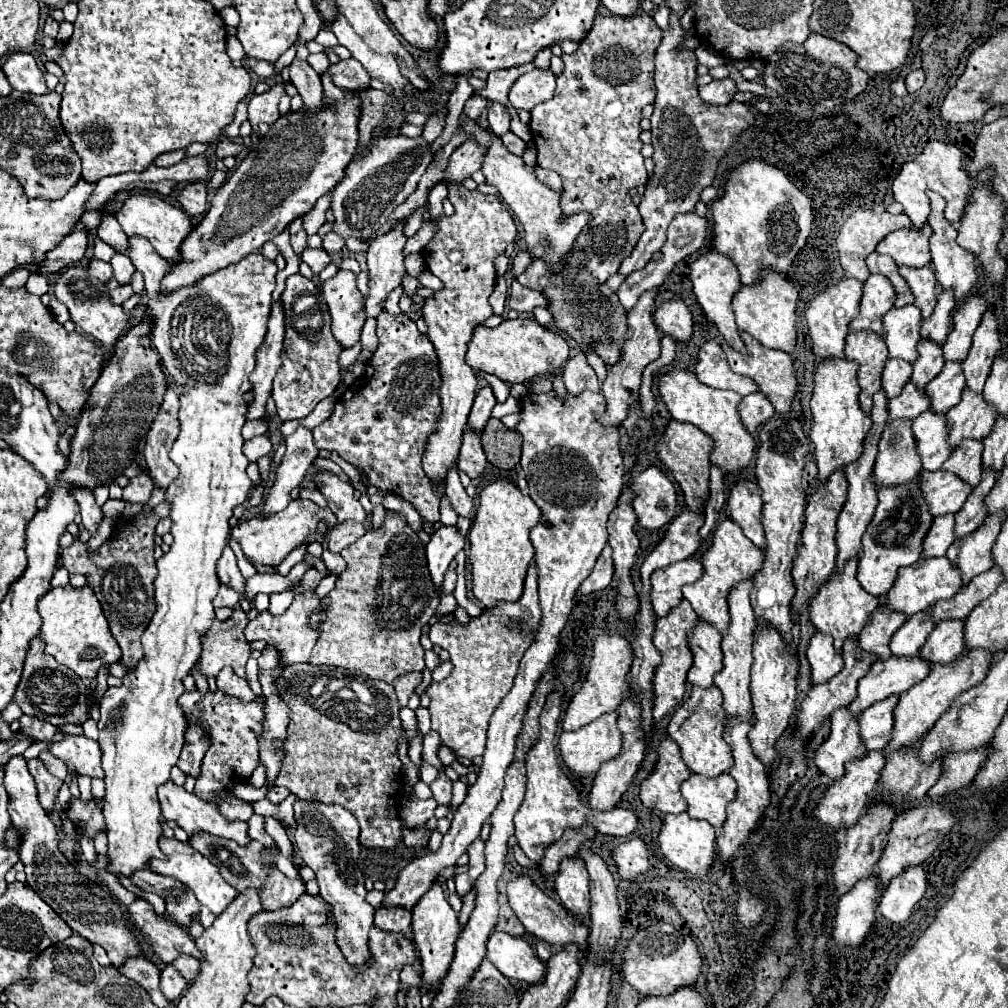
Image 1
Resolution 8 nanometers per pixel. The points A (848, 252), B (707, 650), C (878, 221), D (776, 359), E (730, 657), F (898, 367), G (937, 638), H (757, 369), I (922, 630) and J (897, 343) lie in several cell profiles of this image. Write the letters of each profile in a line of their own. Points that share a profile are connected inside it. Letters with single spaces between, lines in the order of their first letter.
A C
B
D H
E
F
G
I
J

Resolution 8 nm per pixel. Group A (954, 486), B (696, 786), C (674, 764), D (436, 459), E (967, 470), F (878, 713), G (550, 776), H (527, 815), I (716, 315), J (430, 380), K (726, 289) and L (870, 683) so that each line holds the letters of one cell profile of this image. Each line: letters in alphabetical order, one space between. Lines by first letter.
A
B
C
D
E
F
G H
I K
J
L

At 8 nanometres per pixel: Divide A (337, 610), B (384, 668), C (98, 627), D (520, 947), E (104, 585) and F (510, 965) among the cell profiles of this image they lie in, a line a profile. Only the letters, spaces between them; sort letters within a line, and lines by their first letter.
A B
C
D F
E

